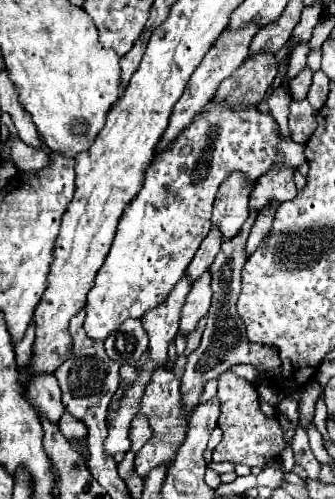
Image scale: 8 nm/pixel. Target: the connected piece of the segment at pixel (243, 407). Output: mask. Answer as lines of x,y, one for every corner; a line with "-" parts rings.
230,371
218,377
218,399
222,403
222,415
220,415
218,427
224,431
224,437
214,449
214,461
216,463
232,461
232,463
264,469
268,459
272,459
272,455
280,455
286,445
278,419
266,417
260,411
256,387
252,387
252,383
246,379
232,375

